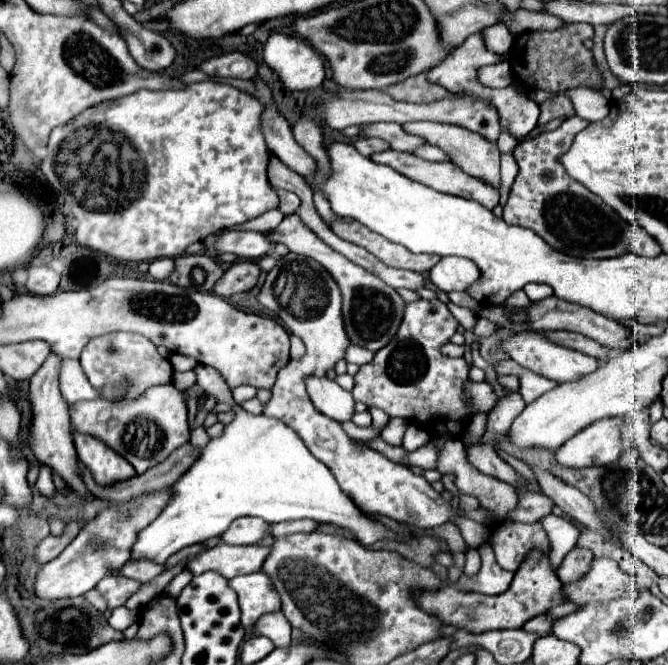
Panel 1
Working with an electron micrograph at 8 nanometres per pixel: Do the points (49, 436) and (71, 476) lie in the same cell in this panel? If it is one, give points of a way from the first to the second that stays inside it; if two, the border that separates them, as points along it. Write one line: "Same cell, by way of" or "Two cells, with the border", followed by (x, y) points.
Same cell, by way of (66, 452)

